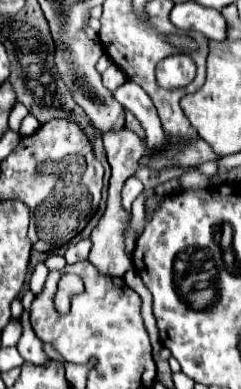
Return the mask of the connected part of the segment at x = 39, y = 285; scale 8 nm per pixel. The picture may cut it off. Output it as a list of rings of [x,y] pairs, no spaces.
[[[39,263],[39,265],[35,267],[35,271],[33,271],[33,275],[31,275],[31,281],[29,281],[33,295],[39,295],[39,293],[43,291],[43,285],[45,285],[47,273],[49,273],[49,271],[47,271],[47,267],[45,267],[43,263]]]

